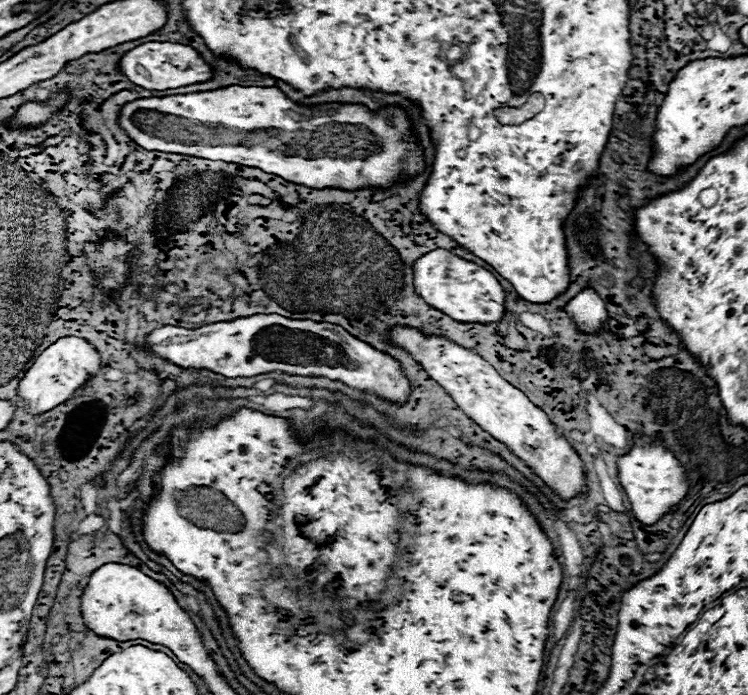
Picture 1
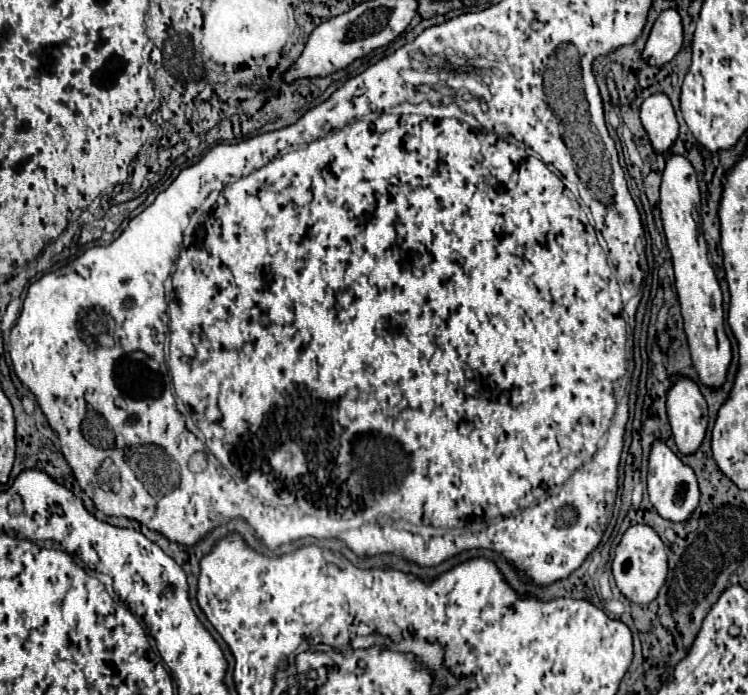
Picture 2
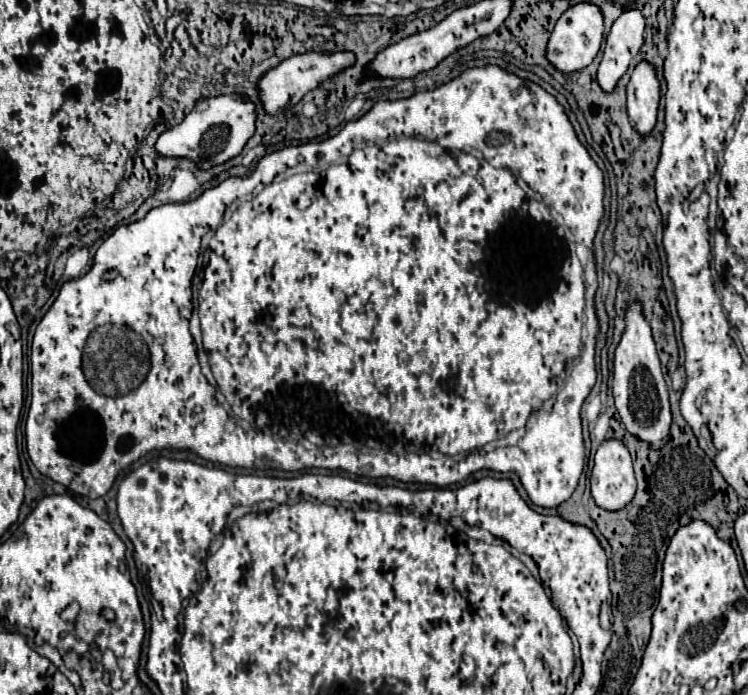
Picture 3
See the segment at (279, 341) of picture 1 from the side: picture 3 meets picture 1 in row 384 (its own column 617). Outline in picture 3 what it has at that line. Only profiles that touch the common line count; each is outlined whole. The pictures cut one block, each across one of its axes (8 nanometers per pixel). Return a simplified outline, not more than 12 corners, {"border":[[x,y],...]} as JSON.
{"border":[[640,302],[626,312],[612,392],[624,428],[652,450],[672,426]]}

